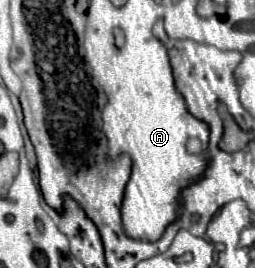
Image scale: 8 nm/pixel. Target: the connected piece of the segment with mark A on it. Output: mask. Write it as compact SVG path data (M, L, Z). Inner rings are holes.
M155 36L147 44L137 44L135 48L131 48L131 54L115 52L115 58L109 66L93 68L93 76L101 84L105 96L107 96L107 104L105 104L105 112L103 112L103 132L107 136L107 140L117 142L115 148L121 148L121 152L129 154L131 162L133 162L131 182L127 182L123 206L121 206L125 232L131 238L155 242L161 238L165 228L173 220L179 218L179 192L185 186L193 184L207 166L205 154L207 154L207 142L209 142L209 128L205 122L193 118L187 112L185 100L175 90L173 72L169 66L165 46ZM189 136L197 136L201 140L201 144L203 144L201 154L187 152Z

